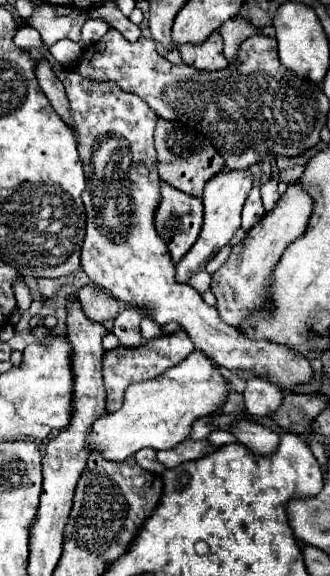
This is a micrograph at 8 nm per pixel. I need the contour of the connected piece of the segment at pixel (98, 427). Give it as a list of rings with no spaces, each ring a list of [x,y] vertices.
[[[195,349],[185,361],[181,361],[181,365],[167,369],[163,375],[129,385],[123,407],[115,413],[101,415],[91,425],[87,435],[89,451],[97,451],[111,461],[125,461],[143,447],[157,451],[173,449],[177,443],[187,439],[193,421],[219,411],[225,397],[225,379],[215,371],[215,363]]]

